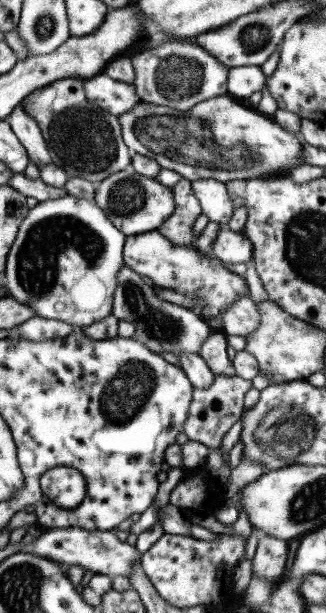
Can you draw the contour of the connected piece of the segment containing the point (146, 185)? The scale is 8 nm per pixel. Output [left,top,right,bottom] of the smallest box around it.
[93,165,175,236]

